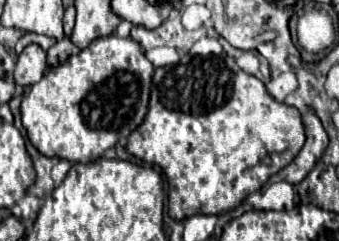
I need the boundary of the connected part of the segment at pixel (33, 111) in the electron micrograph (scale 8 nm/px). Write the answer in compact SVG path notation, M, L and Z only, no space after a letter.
M108 35L92 41L90 47L70 55L66 63L50 67L44 77L24 95L20 111L30 143L46 157L60 157L70 163L96 161L106 149L114 147L120 137L128 137L142 123L148 109L152 73L152 63L144 57L142 47L134 39L118 39Z

